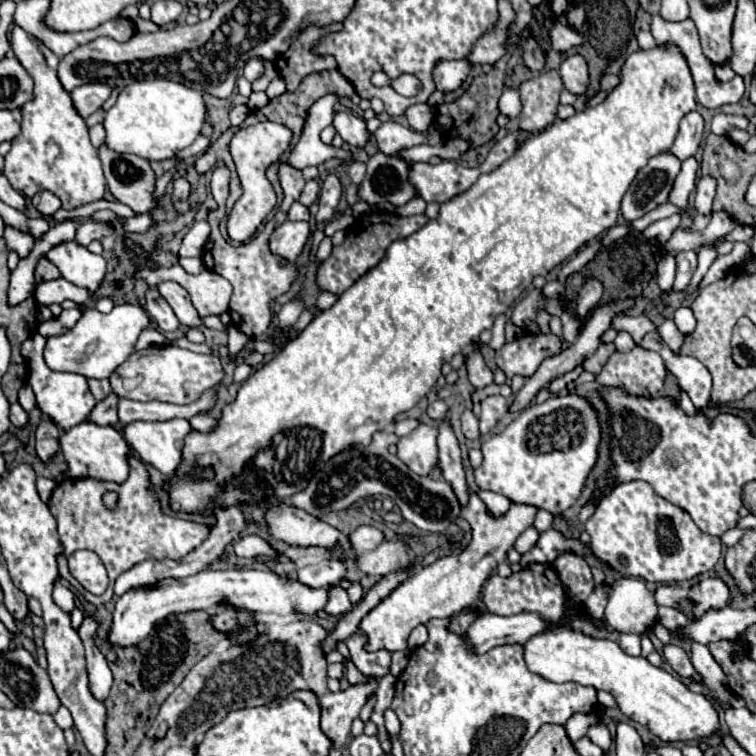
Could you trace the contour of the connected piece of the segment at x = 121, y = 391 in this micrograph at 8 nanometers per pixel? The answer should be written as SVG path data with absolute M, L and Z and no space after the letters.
M150 346L146 350L138 350L130 354L130 358L116 368L110 376L112 390L128 400L138 402L170 402L170 404L190 404L200 394L212 386L222 382L224 370L216 356L196 354L190 350L182 350L176 346Z

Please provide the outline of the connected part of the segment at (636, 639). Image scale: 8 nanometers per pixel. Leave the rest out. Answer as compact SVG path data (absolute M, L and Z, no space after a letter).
M622 634L618 644L626 654L640 656L640 636L638 634Z

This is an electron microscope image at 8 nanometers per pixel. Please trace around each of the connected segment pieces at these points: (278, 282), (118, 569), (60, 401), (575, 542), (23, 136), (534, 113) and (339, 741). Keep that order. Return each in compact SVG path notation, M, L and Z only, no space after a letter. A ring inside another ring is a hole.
M224 164L214 168L212 182L210 182L210 188L212 188L214 200L218 204L218 210L208 214L208 224L212 226L212 234L210 234L210 238L204 246L202 260L204 260L204 264L210 272L216 272L216 274L224 276L232 284L233 292L230 299L232 322L248 338L255 339L262 336L269 328L270 319L272 319L270 302L290 288L290 262L280 260L280 256L272 256L268 252L268 240L277 226L274 220L268 221L263 230L260 230L261 232L254 236L254 240L250 240L242 246L226 246L226 240L220 236L220 230L218 230L218 224L224 218L226 184L218 186L218 184L214 184L214 178L228 178L228 170L224 170Z
M128 454L128 466L130 466L130 476L124 484L116 482L102 482L94 478L74 478L74 480L64 480L60 482L52 498L48 502L50 512L54 514L58 522L58 534L64 544L64 556L60 556L58 568L60 576L66 578L90 604L106 604L114 596L114 580L130 570L134 564L148 560L148 558L172 558L178 560L192 550L196 550L210 534L210 528L206 524L174 518L170 514L164 514L160 508L160 498L154 490L154 484L150 480L150 474L146 466L132 454ZM106 490L114 490L122 496L122 506L116 506L116 512L108 512L108 508L102 504L102 494ZM76 550L92 550L100 556L108 570L110 586L102 596L90 594L82 584L70 574L66 556L70 556Z
M36 332L28 340L24 340L24 344L22 344L22 356L28 362L28 382L34 388L34 394L36 394L36 400L38 400L38 408L42 410L42 414L50 416L60 428L68 430L68 428L88 420L92 408L96 406L96 400L94 400L94 396L92 396L90 388L88 388L88 378L86 376L52 372L44 364L44 360L42 360L42 342L46 342L46 338Z
M548 528L540 534L538 542L532 546L532 550L528 550L526 554L522 554L520 558L520 566L528 566L534 562L540 564L552 564L560 554L566 552L574 552L578 556L594 556L592 548L588 544L584 544L578 538L570 538L566 534L562 534L556 528Z
M20 26L12 28L10 46L34 80L34 100L22 108L22 132L12 140L2 174L14 190L26 194L28 198L40 190L54 192L68 210L100 200L106 190L100 158L88 138L84 118L76 112L70 94L58 80L56 54Z
M556 70L542 72L540 76L522 82L518 88L522 100L520 128L526 132L540 132L556 120L558 96L562 90L562 80Z
M368 676L366 682L352 684L336 694L324 694L320 698L322 708L322 730L334 742L334 746L344 746L350 732L352 720L360 714L364 702L378 688L378 680Z

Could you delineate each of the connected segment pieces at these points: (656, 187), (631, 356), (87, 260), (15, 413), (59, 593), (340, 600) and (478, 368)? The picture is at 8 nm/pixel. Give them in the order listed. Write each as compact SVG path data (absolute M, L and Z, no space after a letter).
M662 152L638 172L628 192L622 198L620 214L626 222L642 218L650 210L668 202L676 176L680 174L682 162L670 152Z
M636 346L632 352L614 352L596 376L600 386L622 386L636 396L656 396L666 380L666 366L658 352Z
M64 242L52 248L46 258L58 268L64 280L88 290L90 298L96 296L106 274L106 262L102 256L90 254L84 246L76 242Z
M18 402L10 404L10 422L12 422L12 426L16 430L20 430L20 428L24 428L28 424L28 412Z
M58 581L56 588L54 588L54 602L56 602L64 612L72 612L72 608L74 608L74 594L72 594L72 590L66 588L66 586L62 586L60 581Z
M334 584L328 592L328 602L324 606L324 612L330 616L340 616L340 614L346 614L350 608L352 608L352 602L348 600L346 590Z
M474 350L470 356L466 356L466 366L468 366L468 378L472 382L474 388L486 388L494 382L494 376L492 376L492 370L484 364L482 356L478 350Z

